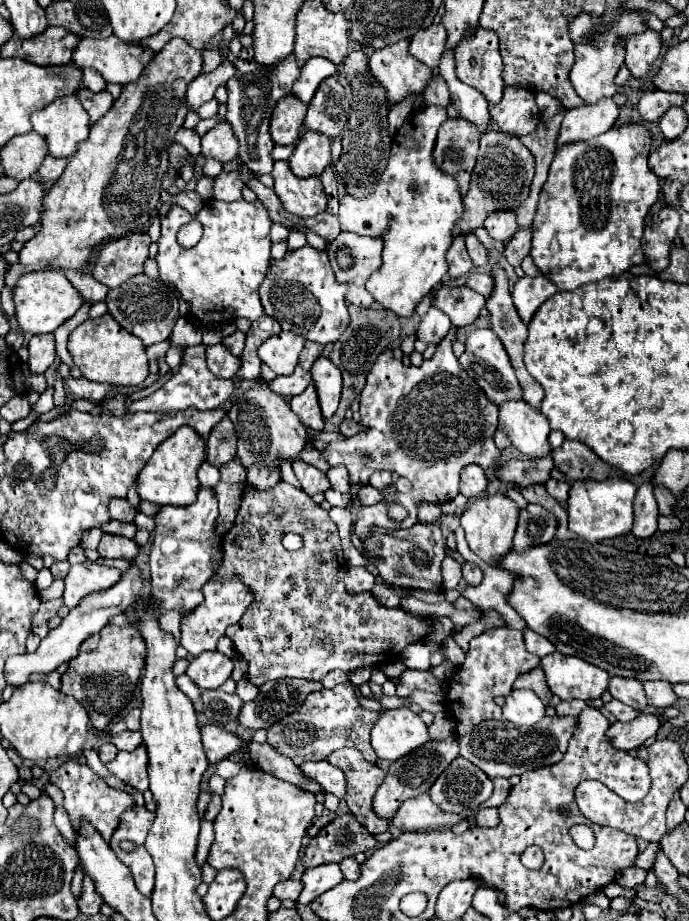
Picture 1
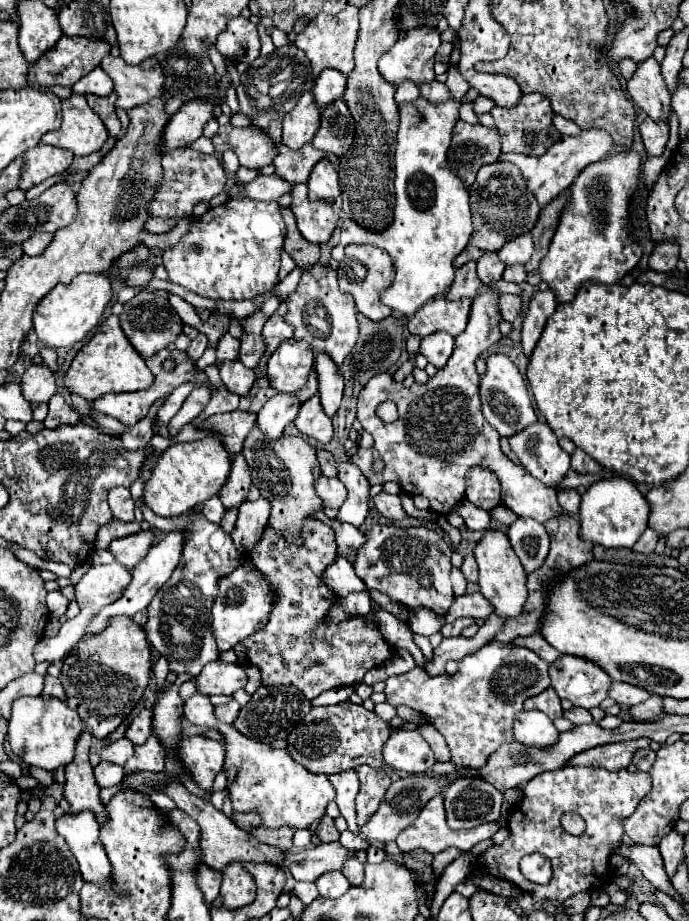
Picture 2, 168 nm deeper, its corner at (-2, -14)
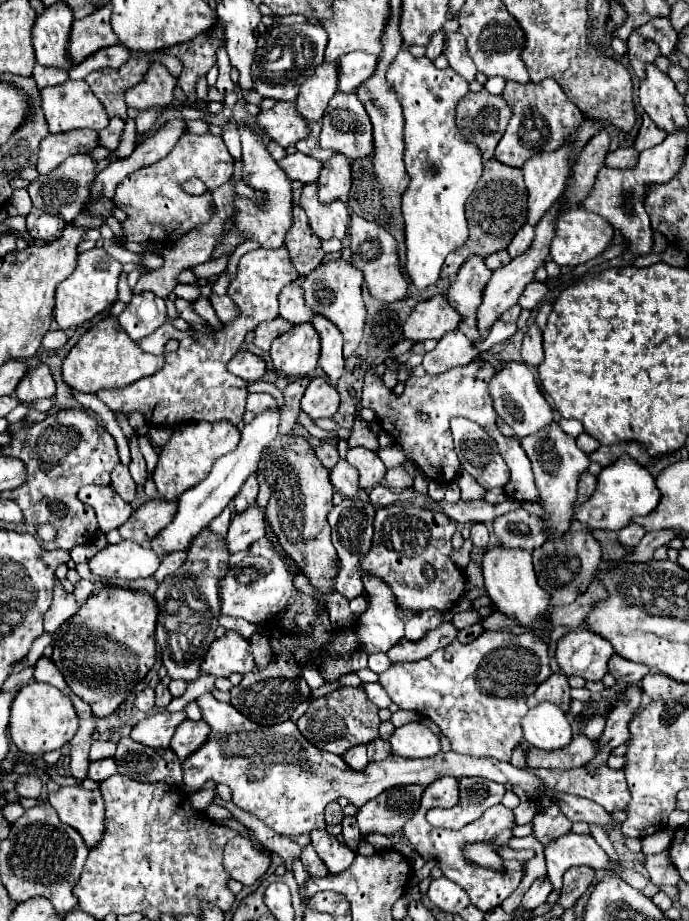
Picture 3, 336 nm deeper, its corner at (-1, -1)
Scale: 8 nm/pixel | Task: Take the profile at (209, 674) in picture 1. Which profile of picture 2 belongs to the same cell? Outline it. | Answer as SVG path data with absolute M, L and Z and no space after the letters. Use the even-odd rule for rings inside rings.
M212 661L196 677L196 689L202 695L232 695L246 685L248 677L236 663Z

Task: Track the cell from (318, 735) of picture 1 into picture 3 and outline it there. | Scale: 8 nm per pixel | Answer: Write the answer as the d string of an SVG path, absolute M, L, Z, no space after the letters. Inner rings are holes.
M337 688L335 692L315 698L309 706L309 710L297 720L297 726L309 742L313 742L317 748L333 752L333 754L343 754L345 750L357 746L357 744L369 744L379 736L379 708L365 698L365 692L361 688Z

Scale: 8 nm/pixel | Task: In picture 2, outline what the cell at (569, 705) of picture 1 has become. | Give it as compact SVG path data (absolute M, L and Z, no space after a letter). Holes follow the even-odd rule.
M572 707L570 711L564 711L564 717L570 719L574 725L592 723L592 715L590 715L586 709L578 709L578 707Z

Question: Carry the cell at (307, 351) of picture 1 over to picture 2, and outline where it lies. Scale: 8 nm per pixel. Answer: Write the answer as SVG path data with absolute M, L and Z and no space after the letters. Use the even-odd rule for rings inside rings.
M314 369L310 371L310 375L308 375L308 381L306 381L306 385L300 389L300 391L296 391L296 395L300 397L300 399L310 399L310 397L314 397L318 393L318 381L316 381L316 375L314 375Z

